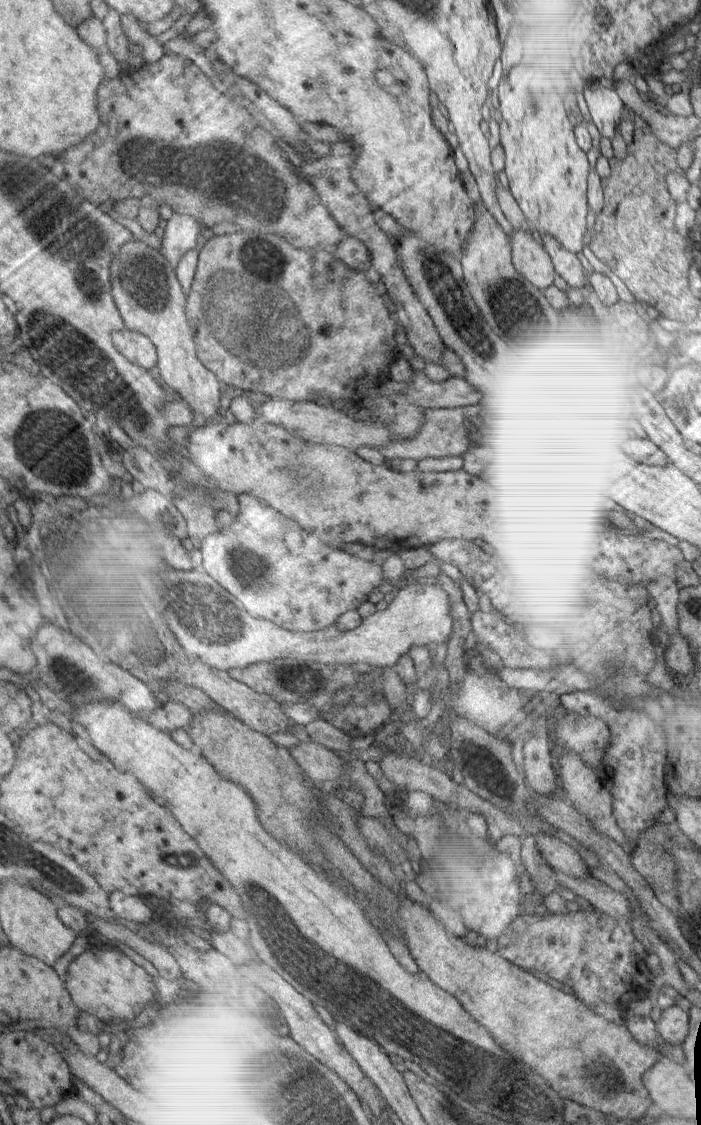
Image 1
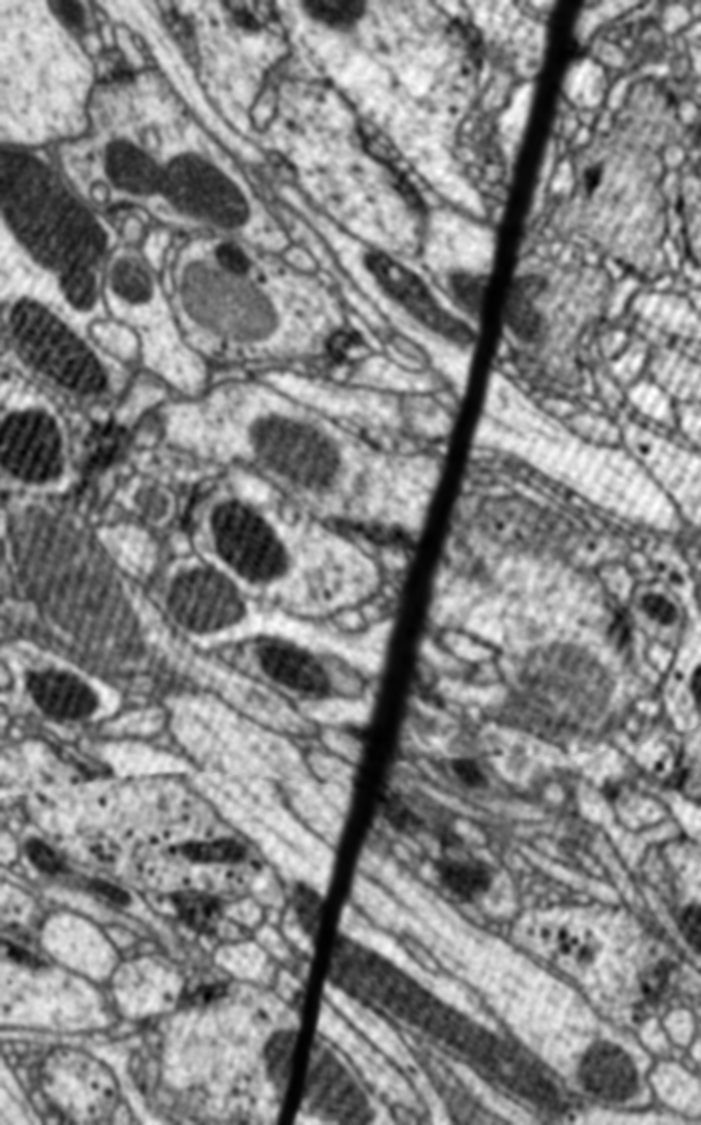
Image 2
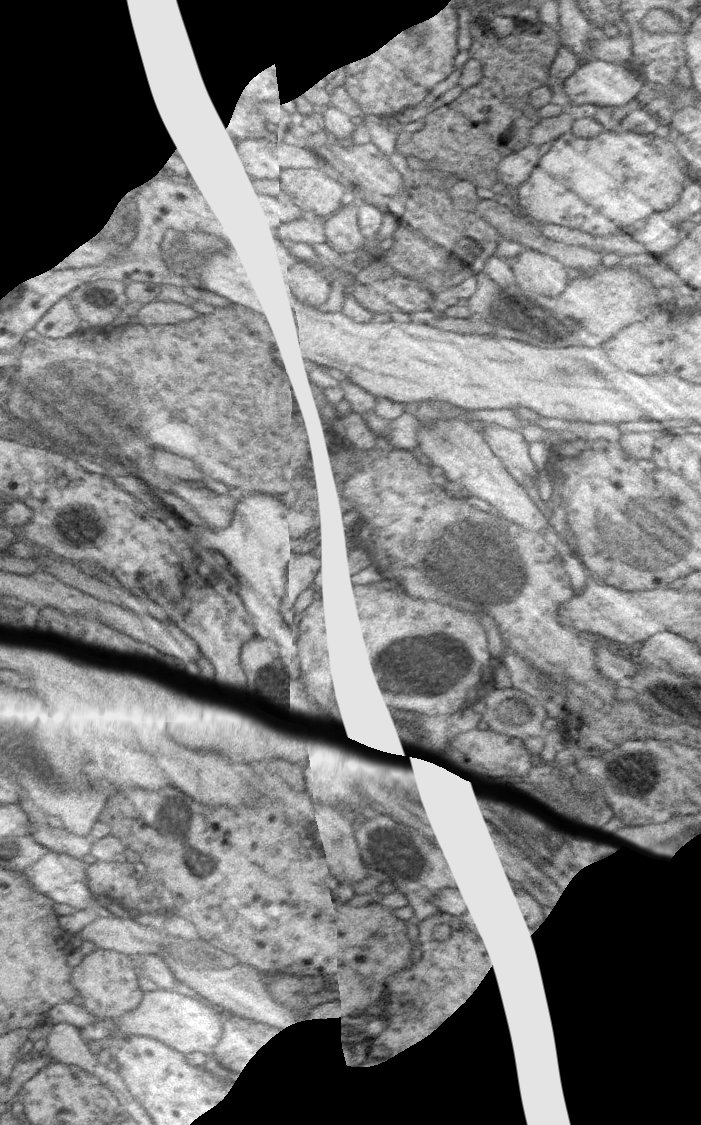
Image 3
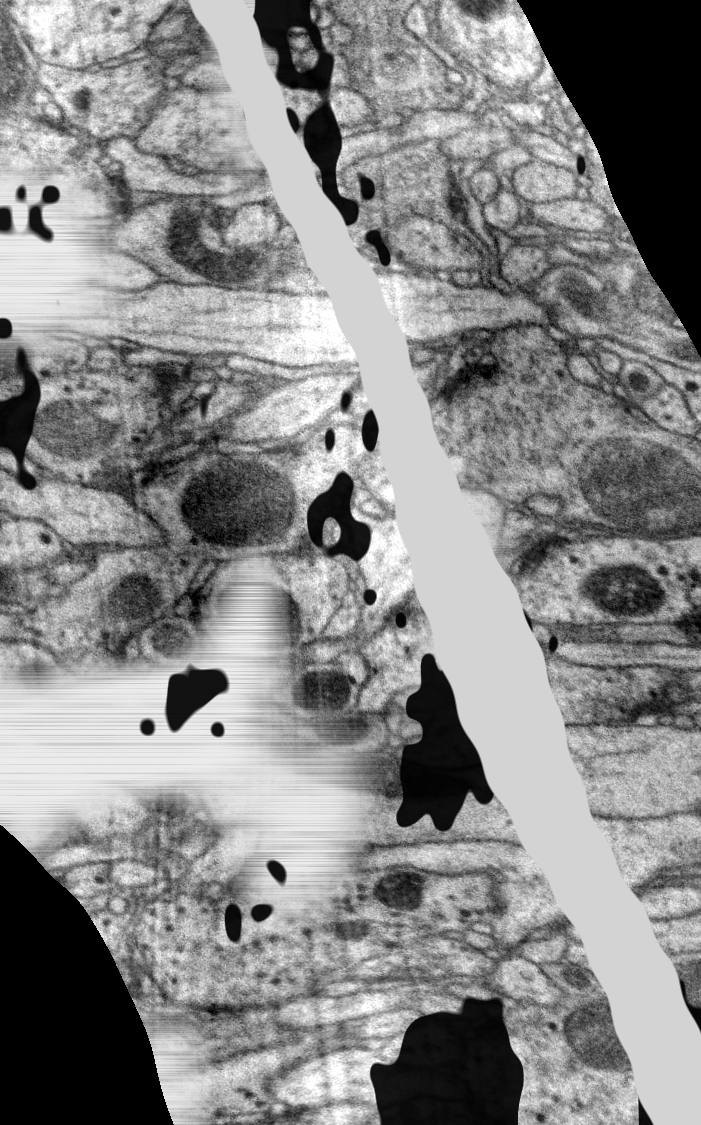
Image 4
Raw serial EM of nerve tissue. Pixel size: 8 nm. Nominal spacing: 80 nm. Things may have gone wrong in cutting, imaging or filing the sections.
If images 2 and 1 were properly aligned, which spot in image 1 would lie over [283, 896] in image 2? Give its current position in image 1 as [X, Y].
[251, 911]

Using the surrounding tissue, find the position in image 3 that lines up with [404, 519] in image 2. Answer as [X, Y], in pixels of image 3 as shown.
[379, 526]

